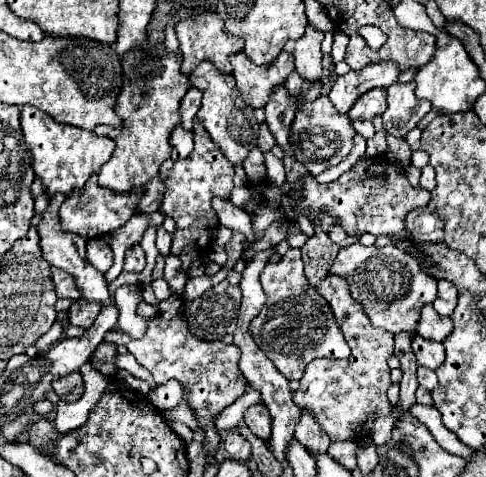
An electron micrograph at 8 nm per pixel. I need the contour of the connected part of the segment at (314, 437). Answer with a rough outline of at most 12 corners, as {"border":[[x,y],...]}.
{"border":[[305,410],[295,438],[309,452],[327,452],[331,442],[313,412]]}

